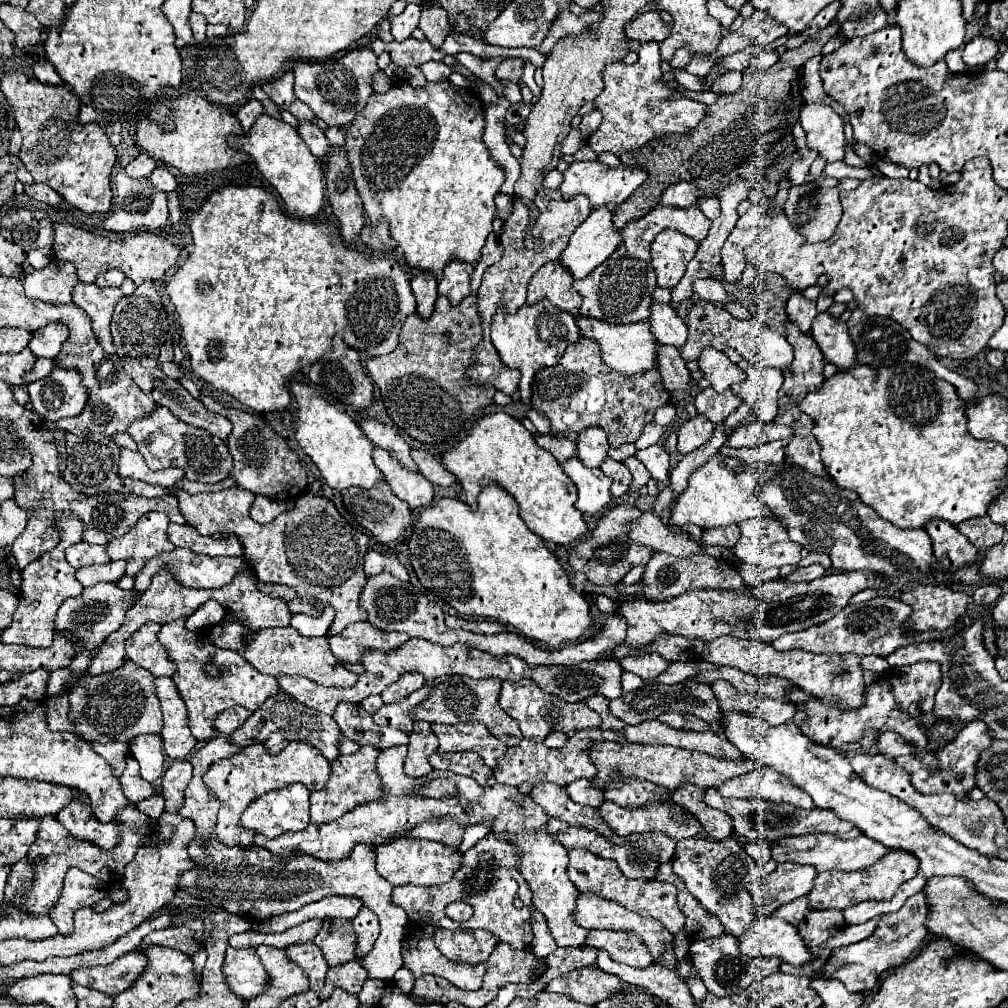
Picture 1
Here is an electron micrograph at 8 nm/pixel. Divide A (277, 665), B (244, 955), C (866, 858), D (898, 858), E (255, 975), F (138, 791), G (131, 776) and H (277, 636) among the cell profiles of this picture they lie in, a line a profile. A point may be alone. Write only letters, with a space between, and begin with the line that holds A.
A H
B E
C
D
F G

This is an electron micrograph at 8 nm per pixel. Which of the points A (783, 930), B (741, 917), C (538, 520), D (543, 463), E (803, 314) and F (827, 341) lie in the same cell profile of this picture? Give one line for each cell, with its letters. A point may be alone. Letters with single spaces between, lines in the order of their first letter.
A
B
C D
E
F

